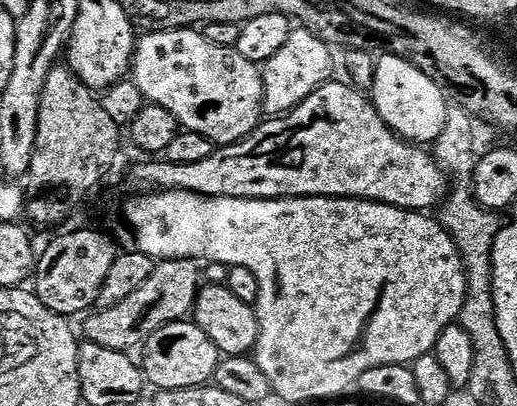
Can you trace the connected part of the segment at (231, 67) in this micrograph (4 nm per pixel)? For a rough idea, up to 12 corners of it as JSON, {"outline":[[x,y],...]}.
{"outline":[[198,28],[135,42],[130,80],[212,146],[261,124],[258,64]]}

